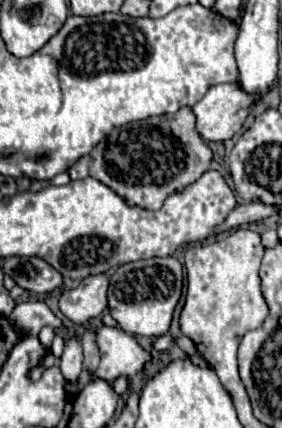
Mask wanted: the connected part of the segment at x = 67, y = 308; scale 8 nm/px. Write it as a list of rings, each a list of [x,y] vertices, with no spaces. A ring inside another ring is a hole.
[[[94,274],[80,282],[78,288],[64,292],[60,296],[60,312],[70,318],[74,324],[86,326],[90,318],[102,314],[108,306],[108,276]]]

